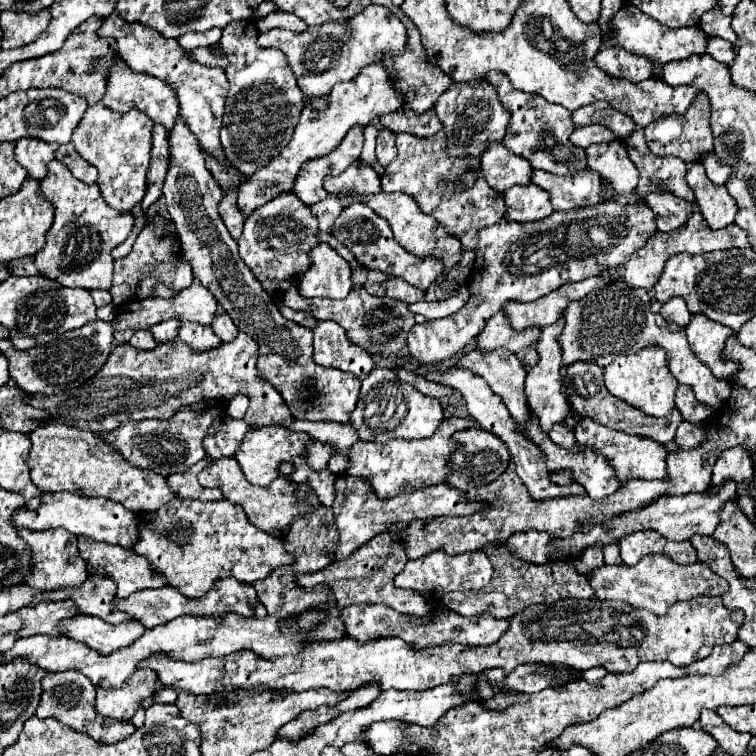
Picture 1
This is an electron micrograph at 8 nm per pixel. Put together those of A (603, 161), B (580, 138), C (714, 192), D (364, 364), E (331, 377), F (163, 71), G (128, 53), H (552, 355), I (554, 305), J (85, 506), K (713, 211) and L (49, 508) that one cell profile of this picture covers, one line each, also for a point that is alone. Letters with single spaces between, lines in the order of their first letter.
A
B
C K
D
E
F G
H
I
J L

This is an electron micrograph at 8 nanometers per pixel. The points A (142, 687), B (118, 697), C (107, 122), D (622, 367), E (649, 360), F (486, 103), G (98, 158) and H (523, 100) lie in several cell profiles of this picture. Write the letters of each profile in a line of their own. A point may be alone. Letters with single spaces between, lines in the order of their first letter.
A B
C G
D E
F
H

